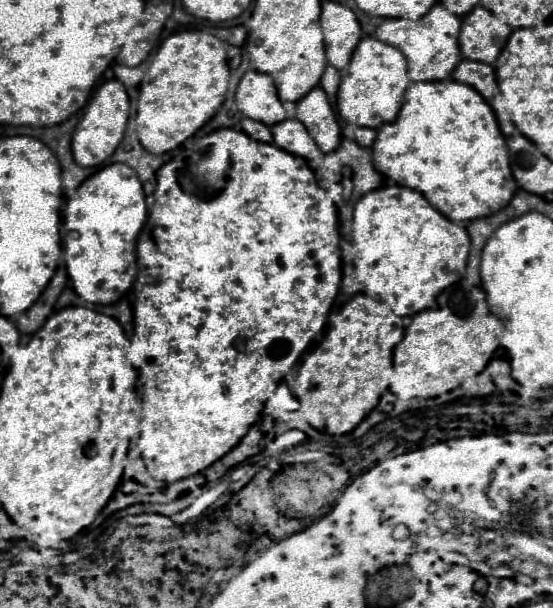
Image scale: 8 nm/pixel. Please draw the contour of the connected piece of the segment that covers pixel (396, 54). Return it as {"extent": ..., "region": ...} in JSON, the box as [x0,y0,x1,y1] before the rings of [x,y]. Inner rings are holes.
{"extent":[338,35,410,129],"region":[[[370,35],[362,37],[346,69],[346,75],[342,77],[340,91],[338,91],[338,111],[342,115],[342,120],[372,129],[378,129],[382,123],[394,121],[394,117],[398,115],[400,99],[408,85],[410,85],[410,77],[402,53],[392,45],[378,41],[376,37]]]}

